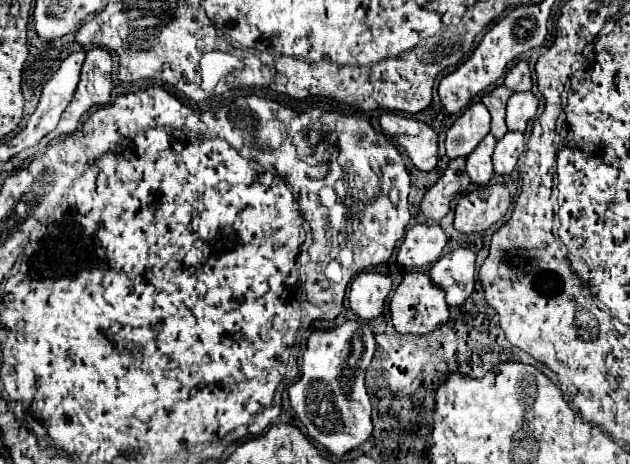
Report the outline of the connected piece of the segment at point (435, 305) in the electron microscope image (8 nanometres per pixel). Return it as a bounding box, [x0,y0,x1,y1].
[388,272,448,334]

